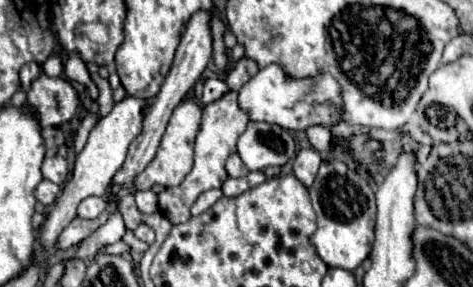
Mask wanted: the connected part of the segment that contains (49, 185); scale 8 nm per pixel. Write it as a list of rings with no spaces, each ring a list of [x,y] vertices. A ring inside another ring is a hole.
[[[41,180],[39,186],[35,188],[35,198],[37,198],[43,206],[51,206],[51,204],[57,200],[59,192],[61,192],[61,188],[59,188],[57,184],[53,184],[53,182],[49,182],[49,180]]]

